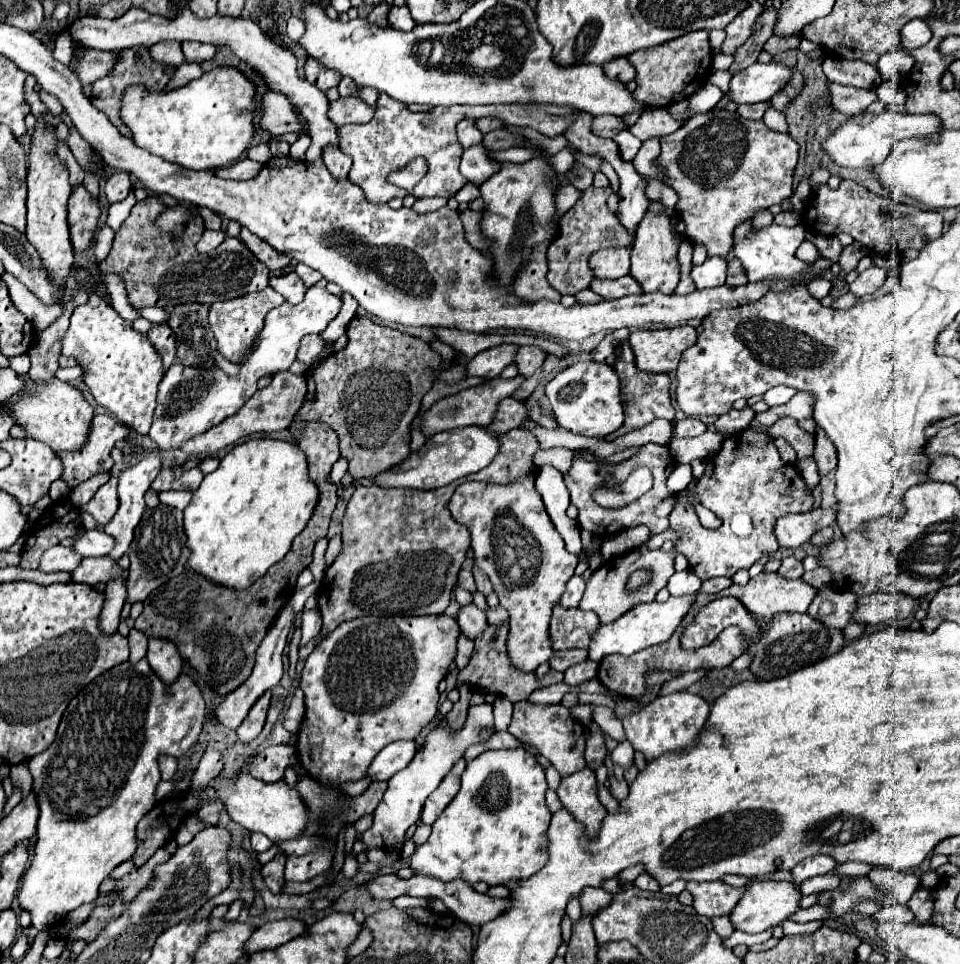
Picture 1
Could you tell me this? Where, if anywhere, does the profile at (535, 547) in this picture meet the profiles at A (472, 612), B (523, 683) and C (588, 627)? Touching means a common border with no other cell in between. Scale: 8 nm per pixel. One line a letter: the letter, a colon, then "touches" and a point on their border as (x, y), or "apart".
A: apart
B: touches (508, 654)
C: touches (548, 627)

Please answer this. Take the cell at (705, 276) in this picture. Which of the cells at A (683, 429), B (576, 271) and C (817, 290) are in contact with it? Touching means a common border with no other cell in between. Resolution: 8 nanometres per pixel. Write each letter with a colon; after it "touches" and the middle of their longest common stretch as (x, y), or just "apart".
A: apart
B: apart
C: apart

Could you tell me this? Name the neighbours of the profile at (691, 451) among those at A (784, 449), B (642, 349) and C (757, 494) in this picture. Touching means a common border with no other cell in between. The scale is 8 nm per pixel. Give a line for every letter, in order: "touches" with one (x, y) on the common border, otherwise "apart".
A: apart
B: apart
C: touches (718, 451)

